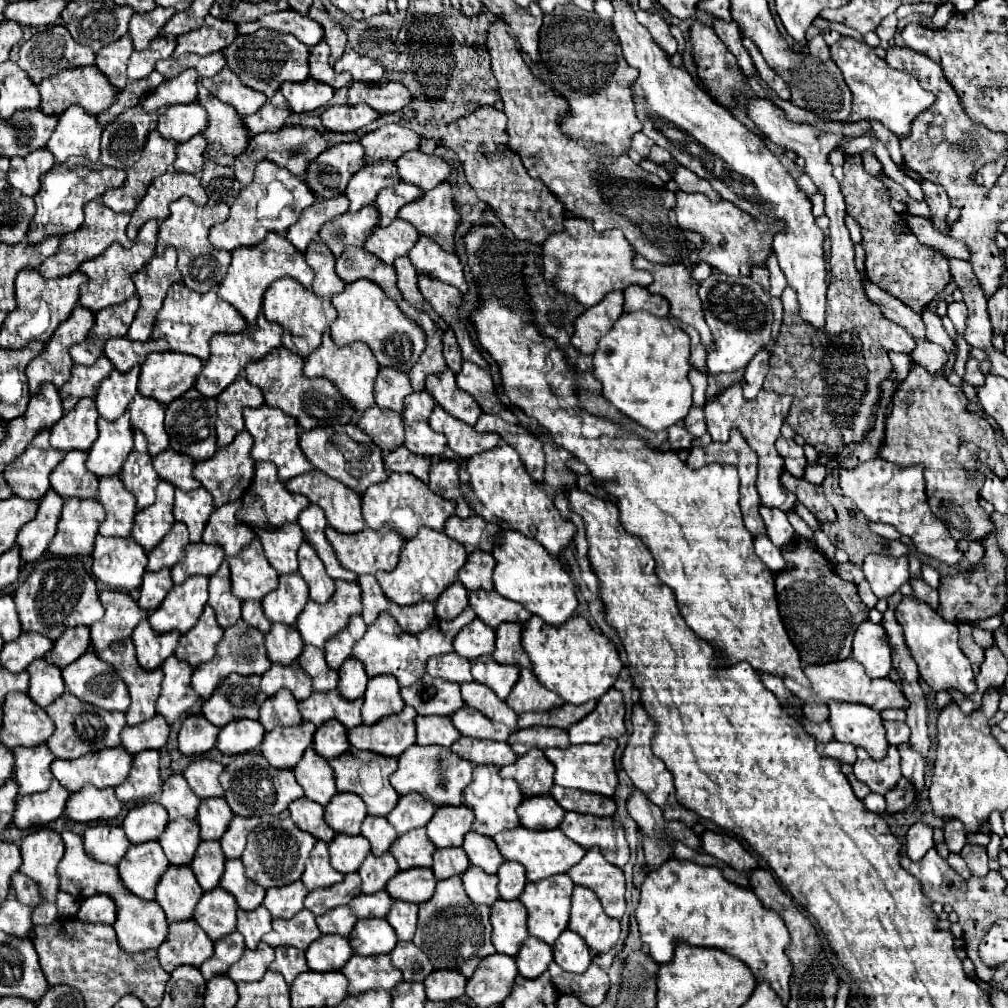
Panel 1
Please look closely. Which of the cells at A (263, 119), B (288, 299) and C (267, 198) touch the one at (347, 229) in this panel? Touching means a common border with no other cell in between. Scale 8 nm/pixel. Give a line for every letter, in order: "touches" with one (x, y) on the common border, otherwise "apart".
A: apart
B: apart
C: apart

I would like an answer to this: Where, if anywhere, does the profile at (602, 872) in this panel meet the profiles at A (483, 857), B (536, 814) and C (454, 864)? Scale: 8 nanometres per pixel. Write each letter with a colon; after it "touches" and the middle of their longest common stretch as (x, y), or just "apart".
A: apart
B: apart
C: apart

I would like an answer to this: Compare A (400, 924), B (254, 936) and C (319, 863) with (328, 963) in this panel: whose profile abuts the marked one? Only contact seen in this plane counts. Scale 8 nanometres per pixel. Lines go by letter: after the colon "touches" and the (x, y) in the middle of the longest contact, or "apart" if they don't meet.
A: apart
B: apart
C: apart

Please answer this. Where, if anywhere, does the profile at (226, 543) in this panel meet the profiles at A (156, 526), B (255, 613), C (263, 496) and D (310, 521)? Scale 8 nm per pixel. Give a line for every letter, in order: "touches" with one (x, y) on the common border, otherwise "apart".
A: apart
B: apart
C: touches (242, 522)
D: apart

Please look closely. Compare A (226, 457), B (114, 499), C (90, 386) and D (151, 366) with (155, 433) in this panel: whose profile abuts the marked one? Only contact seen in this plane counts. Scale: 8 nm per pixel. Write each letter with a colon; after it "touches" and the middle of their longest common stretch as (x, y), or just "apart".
A: apart
B: apart
C: apart
D: touches (152, 399)

